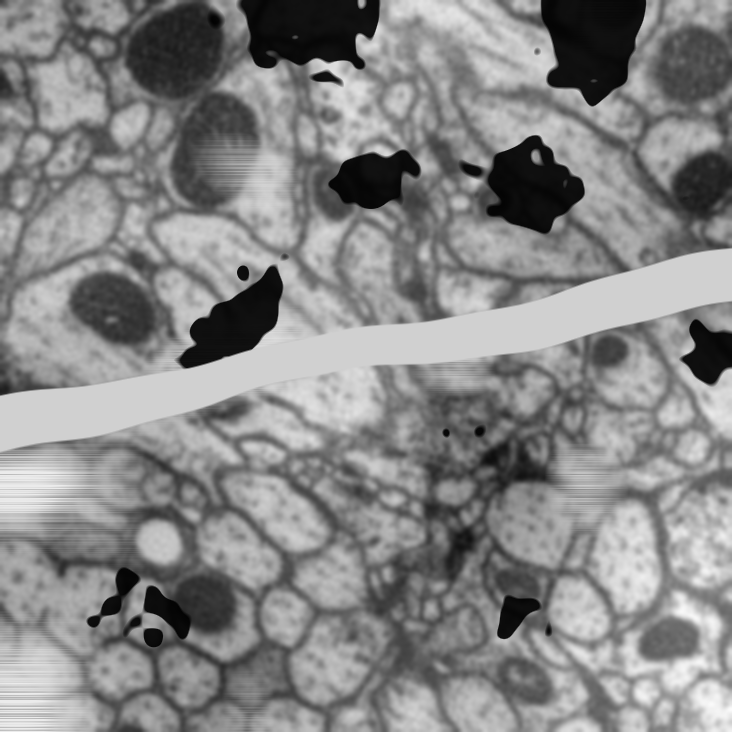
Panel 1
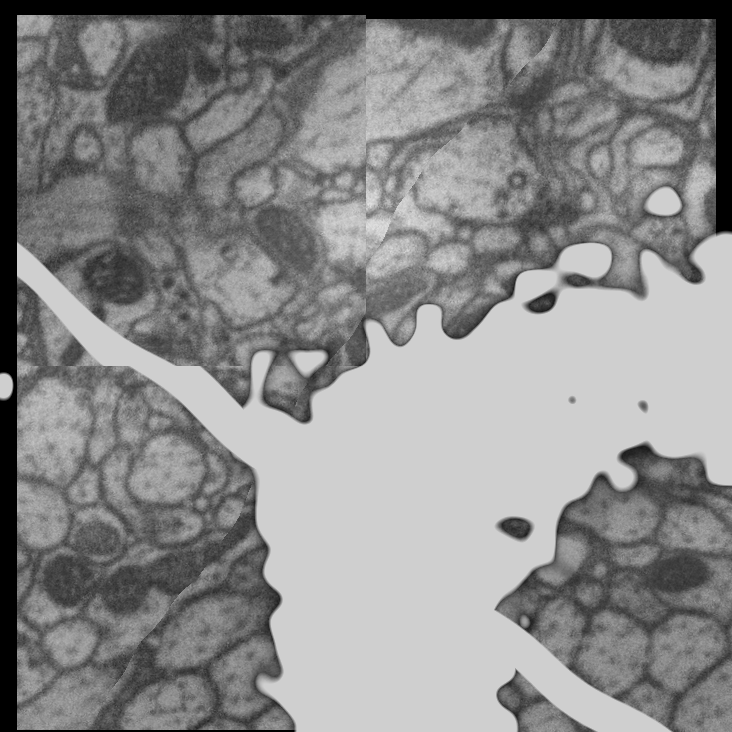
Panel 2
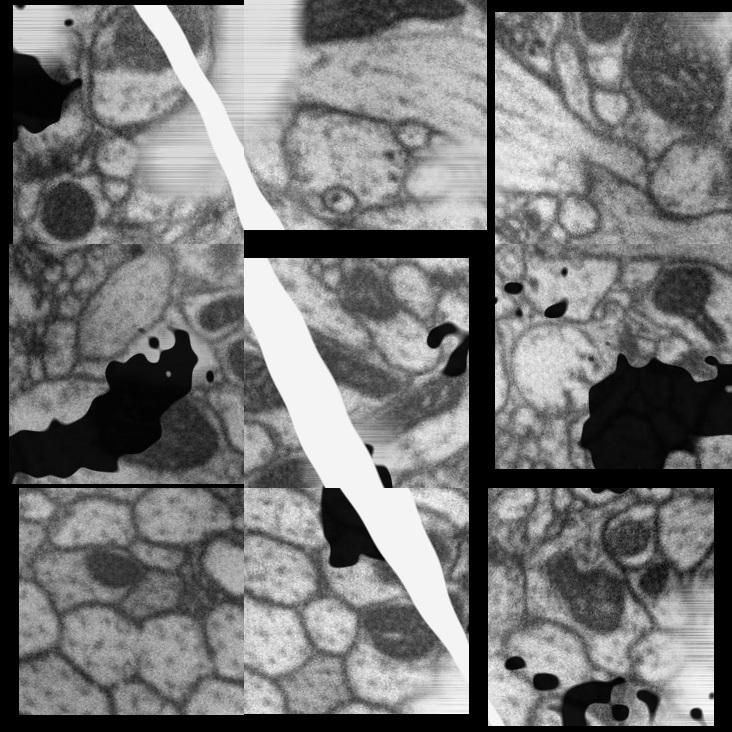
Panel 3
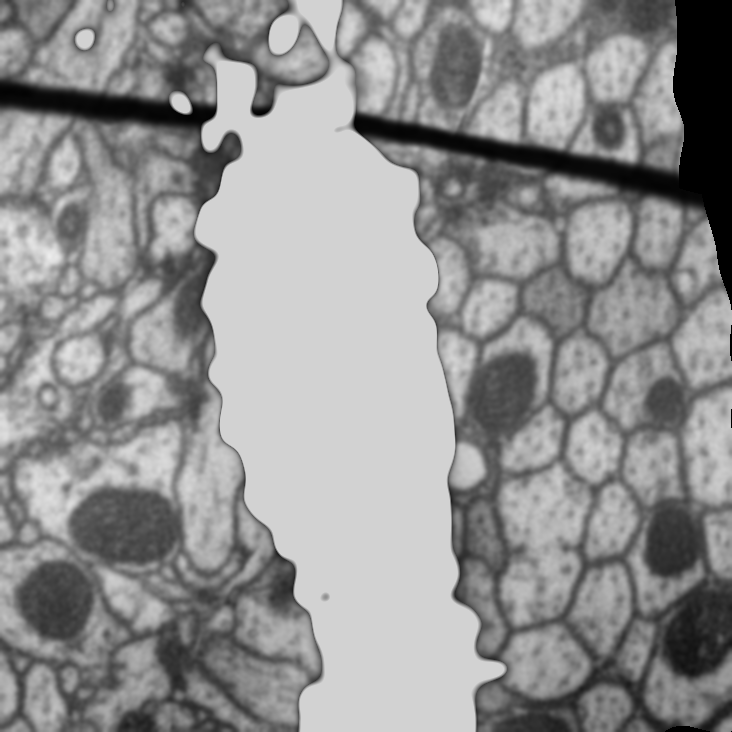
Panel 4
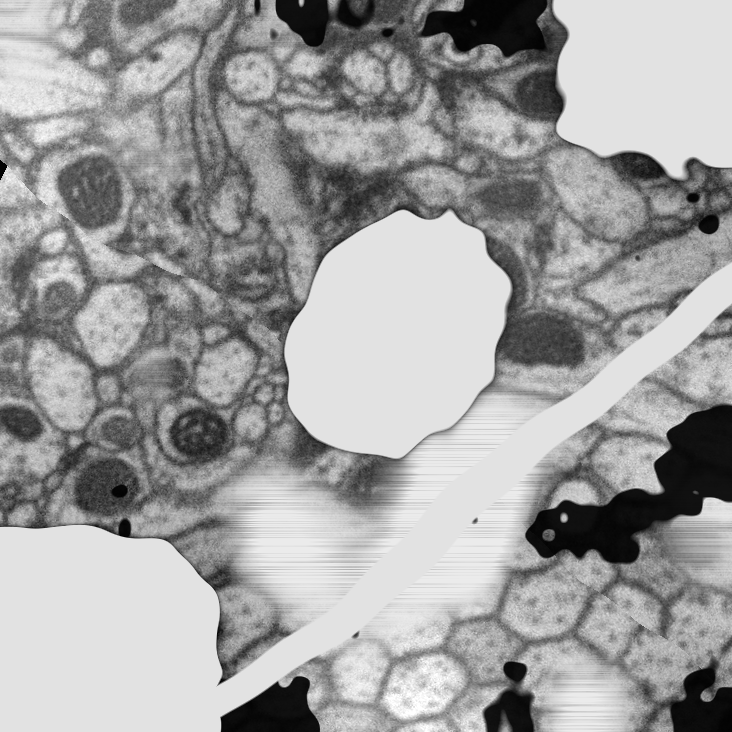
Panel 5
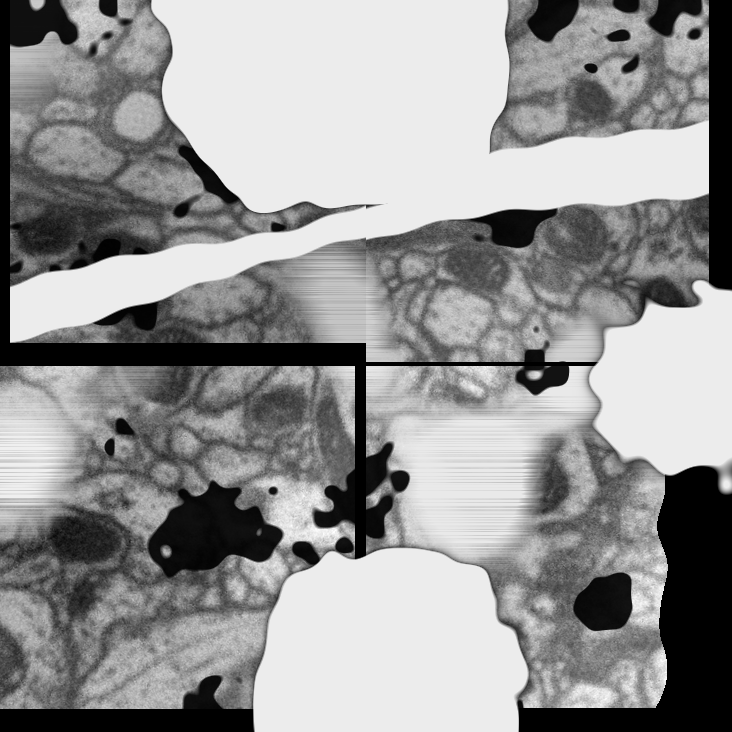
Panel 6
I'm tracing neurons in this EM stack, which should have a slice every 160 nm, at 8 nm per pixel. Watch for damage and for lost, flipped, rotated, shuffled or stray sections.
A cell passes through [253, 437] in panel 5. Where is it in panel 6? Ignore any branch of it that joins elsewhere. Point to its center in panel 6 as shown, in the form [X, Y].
[412, 267]

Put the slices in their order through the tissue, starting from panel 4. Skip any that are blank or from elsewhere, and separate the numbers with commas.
4, 1, 3, 2, 6, 5

